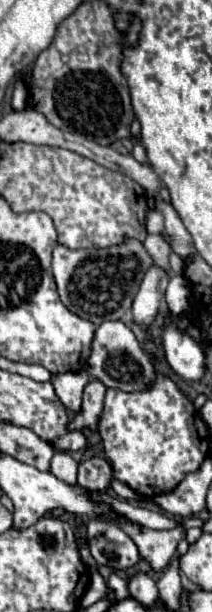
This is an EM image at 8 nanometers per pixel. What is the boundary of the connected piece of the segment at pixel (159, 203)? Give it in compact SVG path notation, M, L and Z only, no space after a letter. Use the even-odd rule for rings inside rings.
M154 199L154 207L160 209L164 213L164 219L166 219L166 229L164 233L170 235L170 241L172 241L172 251L178 253L182 259L188 259L192 257L192 253L196 253L194 249L194 243L192 243L192 237L190 233L186 231L186 227L182 225L178 213L174 211L174 207L170 203L164 203L162 199Z

